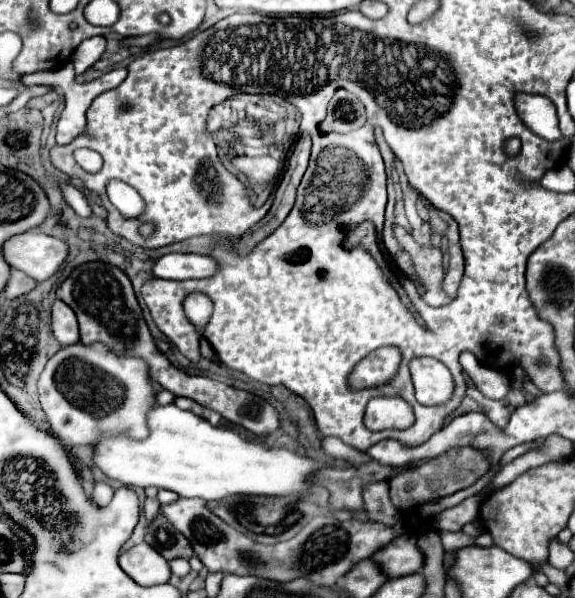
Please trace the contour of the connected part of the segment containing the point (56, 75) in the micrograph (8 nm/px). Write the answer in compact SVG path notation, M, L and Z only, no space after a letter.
M71 61L67 62L62 68L57 70L41 70L41 72L35 72L35 74L27 74L21 78L21 82L25 86L35 86L35 84L51 84L51 86L61 86L61 90L65 92L65 110L61 112L61 118L57 122L57 144L65 144L65 142L71 142L73 138L85 134L85 128L87 128L87 118L85 118L85 112L87 108L91 106L93 98L99 96L101 92L109 90L109 88L115 88L119 86L127 76L127 68L115 68L111 72L105 72L101 78L93 80L93 82L87 82L87 84L77 84L74 79L74 68Z

